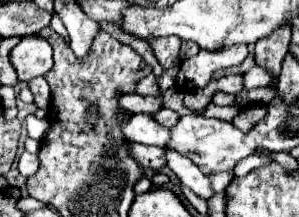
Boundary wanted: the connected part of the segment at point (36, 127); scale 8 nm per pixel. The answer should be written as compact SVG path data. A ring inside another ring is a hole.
M29 115L26 119L26 124L28 136L38 141L43 140L51 129L48 120L38 119L35 115Z

